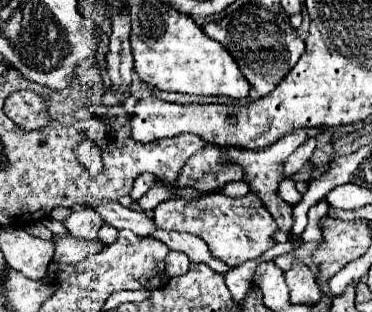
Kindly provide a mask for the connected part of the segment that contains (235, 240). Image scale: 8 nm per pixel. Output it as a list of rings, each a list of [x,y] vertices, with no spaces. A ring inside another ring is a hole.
[[[207,193],[201,199],[169,199],[153,209],[153,221],[159,229],[185,231],[201,237],[213,257],[225,261],[231,267],[243,265],[249,259],[259,257],[275,245],[273,235],[278,229],[276,222],[267,209],[260,204],[259,198],[247,193],[245,197],[227,197],[223,193]]]

